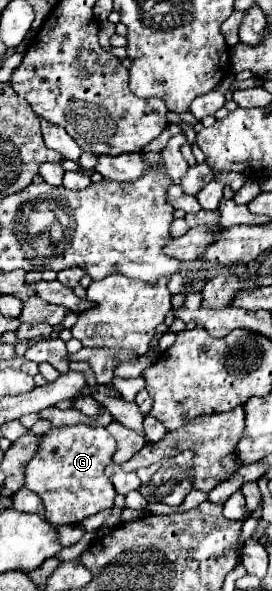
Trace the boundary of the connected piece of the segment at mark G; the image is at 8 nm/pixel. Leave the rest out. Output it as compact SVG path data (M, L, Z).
M72 424L64 428L50 428L42 434L40 448L26 466L26 488L42 498L46 506L46 520L50 524L80 524L86 516L114 506L116 490L104 474L114 452L116 440L112 440L104 426Z

